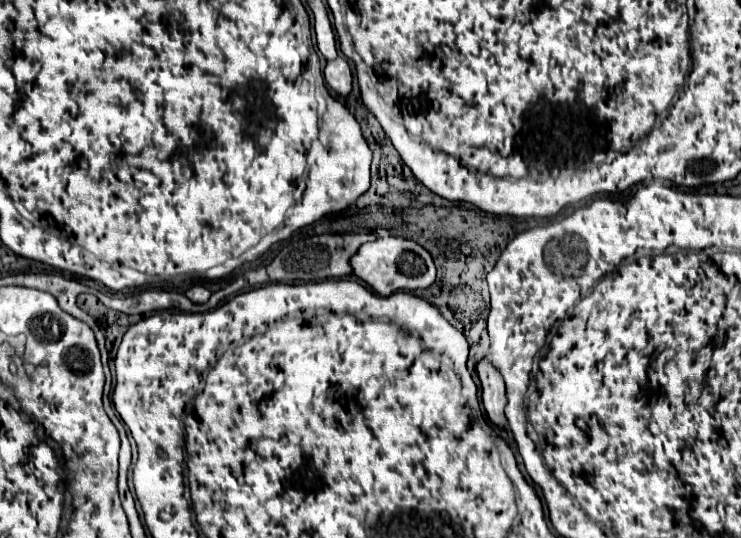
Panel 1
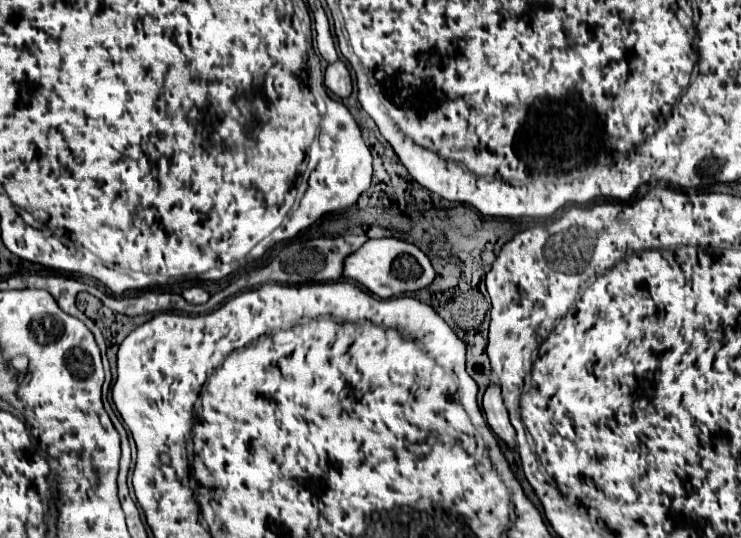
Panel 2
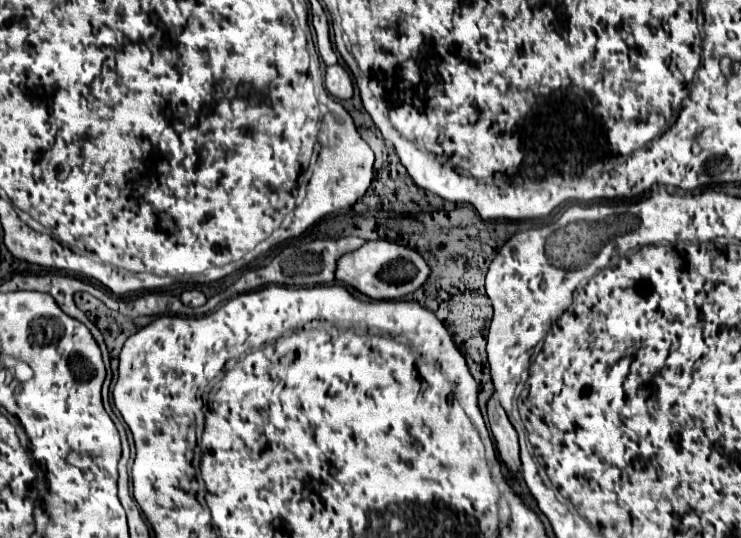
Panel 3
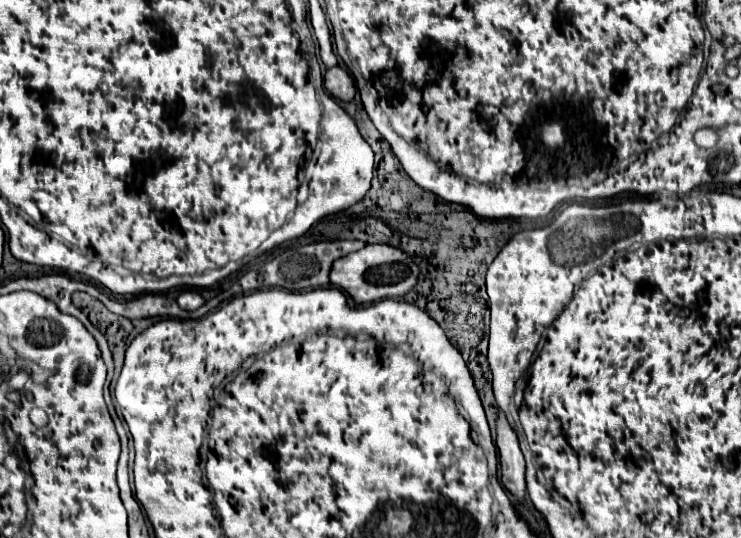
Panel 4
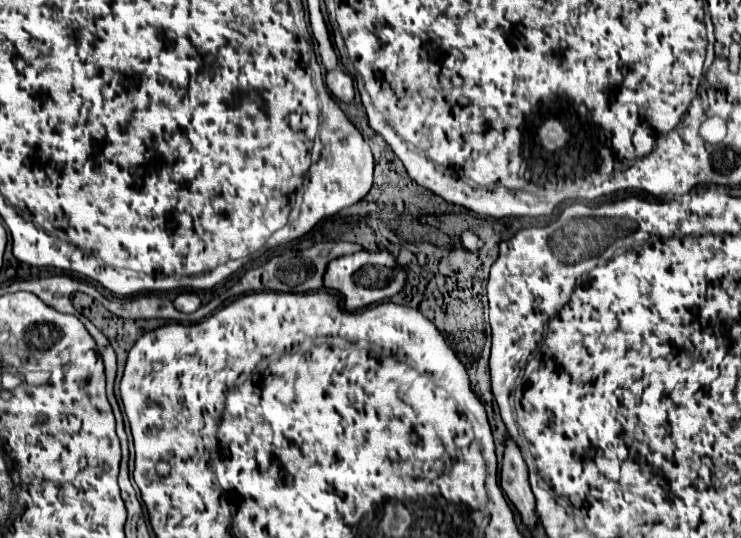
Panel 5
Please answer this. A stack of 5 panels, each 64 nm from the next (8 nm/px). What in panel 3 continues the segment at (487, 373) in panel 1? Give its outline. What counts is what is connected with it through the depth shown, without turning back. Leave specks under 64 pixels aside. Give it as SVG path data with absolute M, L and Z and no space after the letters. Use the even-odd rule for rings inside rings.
M496 398L488 402L488 418L490 418L490 428L496 438L496 448L498 456L504 462L504 466L510 472L510 480L514 480L514 474L520 474L520 450L518 450L518 436L514 426L510 424L504 408L498 404Z

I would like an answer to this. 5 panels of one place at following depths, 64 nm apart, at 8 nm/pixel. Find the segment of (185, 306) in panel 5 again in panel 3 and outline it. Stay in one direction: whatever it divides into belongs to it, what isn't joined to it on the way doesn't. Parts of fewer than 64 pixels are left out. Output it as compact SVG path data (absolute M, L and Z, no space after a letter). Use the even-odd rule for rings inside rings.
M186 290L186 292L182 292L180 300L182 300L184 306L190 306L190 308L206 304L206 296L200 290Z

